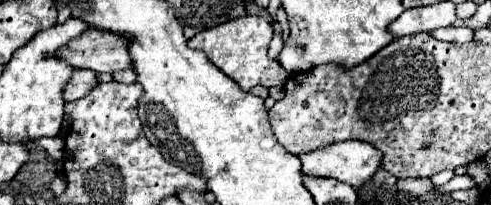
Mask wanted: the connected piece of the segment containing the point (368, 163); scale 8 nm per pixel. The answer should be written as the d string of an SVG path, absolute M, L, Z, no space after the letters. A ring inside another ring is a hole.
M342 141L342 143L328 145L324 149L316 149L306 155L300 155L300 161L302 161L302 173L306 173L306 175L332 177L332 179L338 179L338 181L348 183L354 189L358 189L360 185L364 185L368 181L370 175L374 175L380 169L382 153L378 153L378 149L374 149L374 145L364 143L364 141Z

